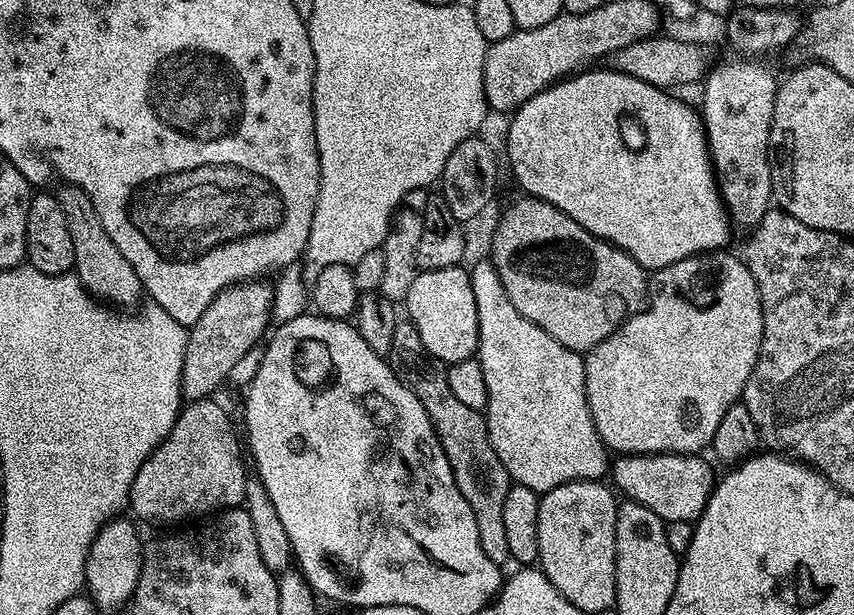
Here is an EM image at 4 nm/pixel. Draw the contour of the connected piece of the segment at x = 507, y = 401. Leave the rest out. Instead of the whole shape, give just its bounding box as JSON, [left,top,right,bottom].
[468,259,610,494]

